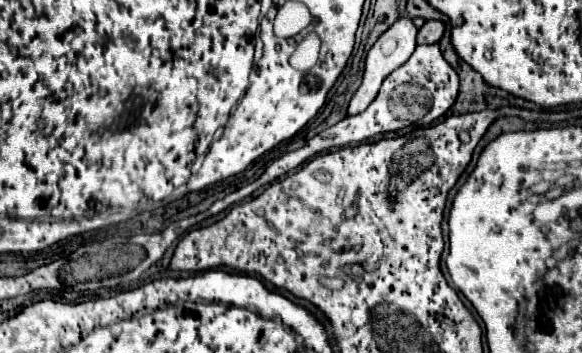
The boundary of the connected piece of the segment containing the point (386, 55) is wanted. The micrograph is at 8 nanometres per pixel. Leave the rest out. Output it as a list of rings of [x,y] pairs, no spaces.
[[[399,18],[389,30],[385,30],[385,32],[377,38],[377,42],[375,42],[375,44],[371,46],[371,50],[367,52],[363,82],[361,82],[361,86],[357,88],[357,92],[353,94],[353,98],[351,98],[351,102],[349,102],[347,116],[353,116],[353,114],[363,112],[363,110],[373,102],[373,98],[377,96],[377,92],[379,92],[381,82],[385,80],[385,76],[389,76],[395,68],[399,68],[401,64],[405,64],[405,60],[409,60],[409,56],[413,54],[413,48],[417,46],[417,44],[415,44],[415,36],[417,36],[417,28],[413,26],[411,18]]]

